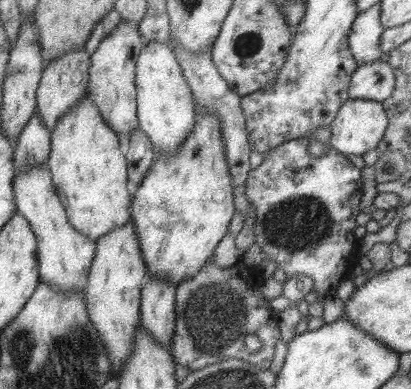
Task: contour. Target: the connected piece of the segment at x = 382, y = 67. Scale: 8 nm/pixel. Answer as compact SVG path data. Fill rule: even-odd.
M386 59L360 64L350 79L350 99L384 102L395 89L395 74Z

